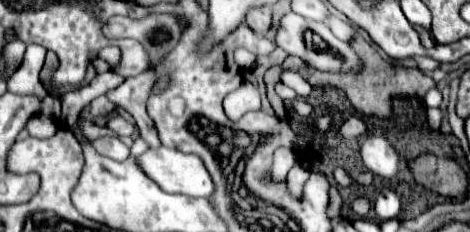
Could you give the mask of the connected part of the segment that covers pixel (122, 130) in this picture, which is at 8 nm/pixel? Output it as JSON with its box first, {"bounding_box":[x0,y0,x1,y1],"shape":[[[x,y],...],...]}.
{"bounding_box":[109,116,135,136],"shape":[[[117,116],[113,120],[109,120],[109,128],[113,128],[119,136],[131,136],[135,130],[133,130],[133,124],[129,124],[125,118]]]}

